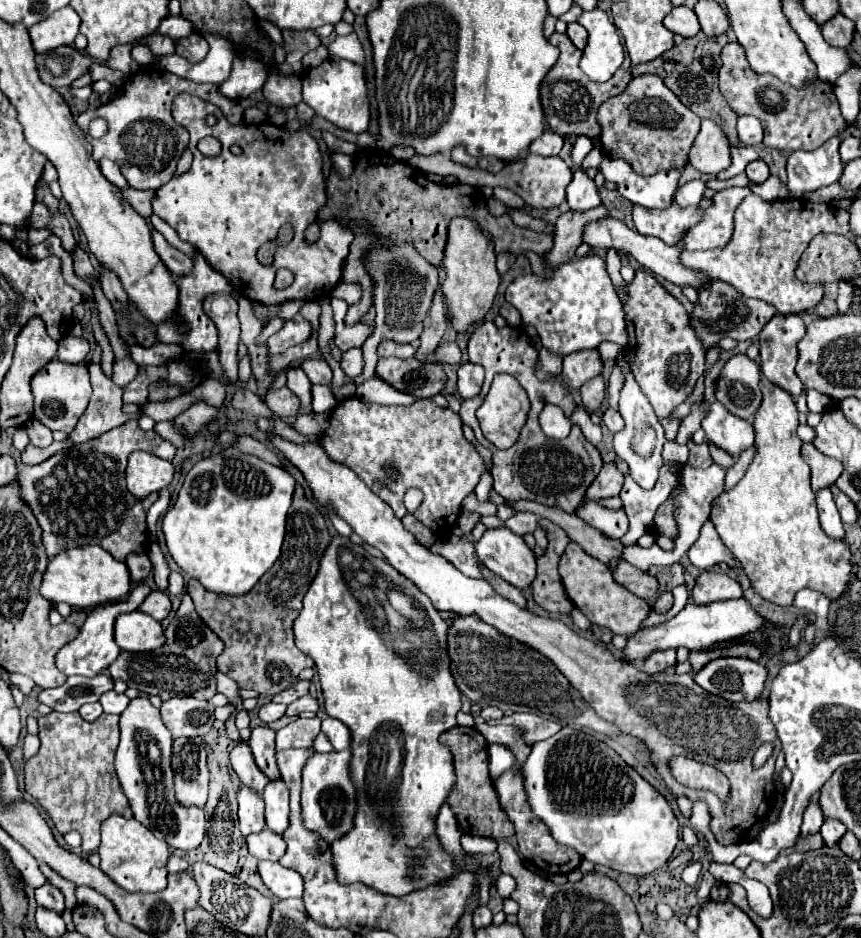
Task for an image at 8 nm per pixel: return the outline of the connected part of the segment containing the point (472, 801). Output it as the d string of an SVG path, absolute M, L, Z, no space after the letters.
M456 726L440 736L442 744L448 744L454 756L454 766L456 766L456 788L448 796L448 804L452 812L458 818L458 824L464 834L474 834L474 836L486 836L492 840L510 840L514 836L512 822L508 820L506 812L502 812L498 804L496 790L492 786L492 778L488 774L488 744L476 728L462 728Z

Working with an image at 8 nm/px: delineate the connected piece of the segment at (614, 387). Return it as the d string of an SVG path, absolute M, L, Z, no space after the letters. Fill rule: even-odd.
M614 366L608 382L608 402L612 408L618 408L618 390L622 390L622 386L624 386L624 372L618 366Z

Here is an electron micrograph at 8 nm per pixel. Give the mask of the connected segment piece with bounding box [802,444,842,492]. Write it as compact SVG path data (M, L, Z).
M802 444L802 458L812 470L812 488L830 486L842 472L842 464L836 458L824 456L814 448L814 444Z

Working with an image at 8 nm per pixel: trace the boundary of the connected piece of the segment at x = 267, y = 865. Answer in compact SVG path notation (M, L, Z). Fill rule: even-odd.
M258 862L258 872L276 898L302 898L304 886L292 868L284 868L280 862Z

